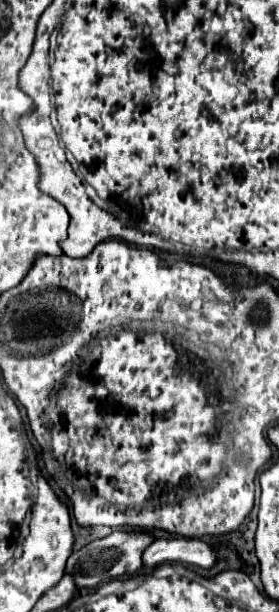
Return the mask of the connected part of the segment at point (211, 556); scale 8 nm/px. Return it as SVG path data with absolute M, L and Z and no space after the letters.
M186 537L158 539L156 543L152 543L144 551L144 565L146 567L156 567L166 561L212 569L218 561L218 553L212 545L208 545L200 539L186 539Z

